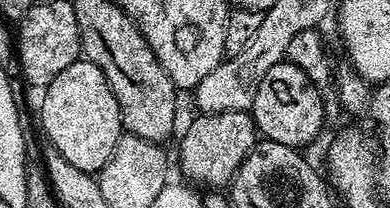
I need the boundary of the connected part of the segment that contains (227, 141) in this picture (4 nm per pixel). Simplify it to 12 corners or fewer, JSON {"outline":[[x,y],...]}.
{"outline":[[249,111],[198,114],[182,148],[195,185],[229,185],[256,143]]}

